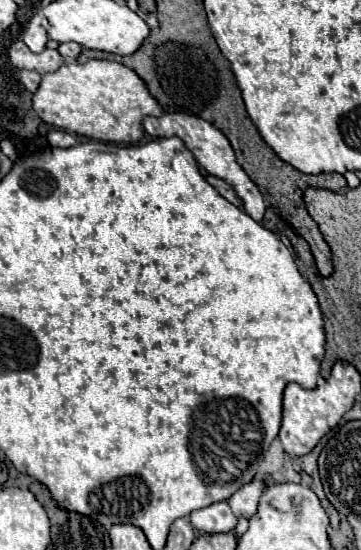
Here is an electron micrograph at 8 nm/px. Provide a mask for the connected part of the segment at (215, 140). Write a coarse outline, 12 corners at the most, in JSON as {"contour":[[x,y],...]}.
{"contour":[[187,113],[145,117],[151,137],[179,137],[209,175],[227,181],[257,223],[263,195],[219,129]]}

